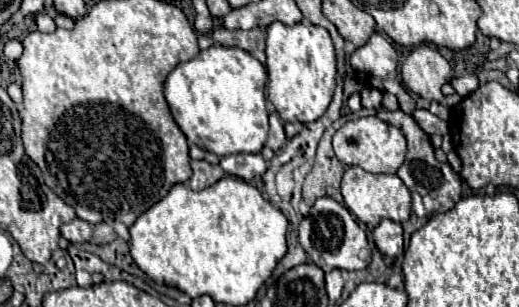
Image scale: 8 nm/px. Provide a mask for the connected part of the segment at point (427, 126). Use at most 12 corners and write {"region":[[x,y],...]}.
{"region":[[415,109],[413,119],[427,133],[445,135],[449,123],[427,109]]}

